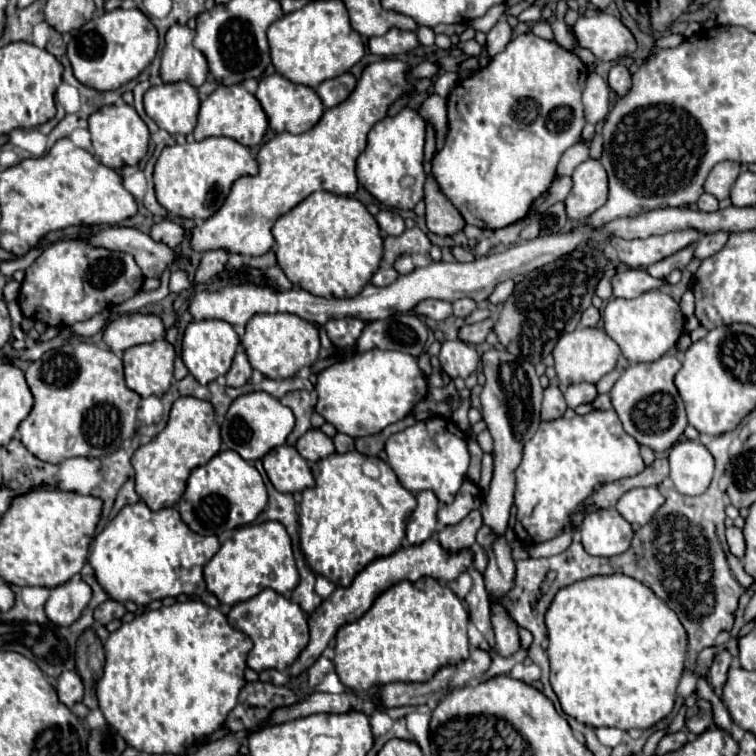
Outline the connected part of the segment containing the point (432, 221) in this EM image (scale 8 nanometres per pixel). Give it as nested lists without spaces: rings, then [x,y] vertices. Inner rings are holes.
[[[432,175],[426,179],[424,185],[424,201],[426,201],[426,225],[432,233],[440,235],[440,237],[450,237],[456,235],[458,231],[464,229],[464,219],[458,213],[458,209],[442,195],[442,191],[438,189],[436,181],[432,179]]]

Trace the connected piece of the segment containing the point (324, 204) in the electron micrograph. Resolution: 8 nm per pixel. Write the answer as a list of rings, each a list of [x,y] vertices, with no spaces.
[[[316,191],[282,215],[274,227],[278,267],[304,291],[320,297],[354,297],[374,275],[382,259],[382,237],[376,219],[354,197]]]

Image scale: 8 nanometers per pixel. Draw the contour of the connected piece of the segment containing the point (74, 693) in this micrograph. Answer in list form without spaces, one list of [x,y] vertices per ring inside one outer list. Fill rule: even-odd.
[[[64,671],[60,677],[58,677],[58,697],[60,701],[72,709],[74,703],[80,703],[82,697],[84,697],[84,685],[82,685],[82,679],[76,671]]]

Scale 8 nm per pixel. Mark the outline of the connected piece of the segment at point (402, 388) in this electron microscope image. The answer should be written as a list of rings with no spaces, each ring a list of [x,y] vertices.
[[[368,351],[366,355],[352,355],[350,359],[338,361],[324,371],[318,373],[316,381],[316,413],[320,413],[328,423],[332,423],[340,433],[346,433],[350,437],[366,437],[376,435],[384,427],[400,421],[408,413],[412,413],[414,405],[420,403],[426,397],[426,379],[424,373],[418,367],[418,361],[412,355],[406,355],[402,351]]]

